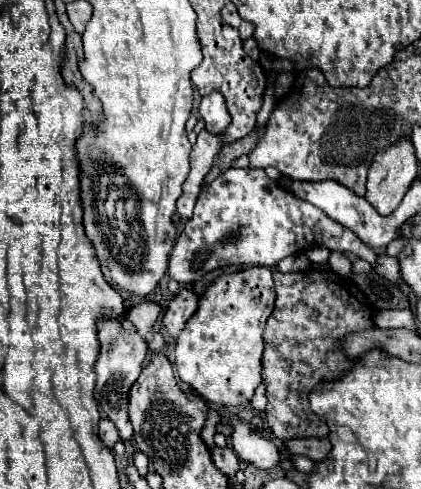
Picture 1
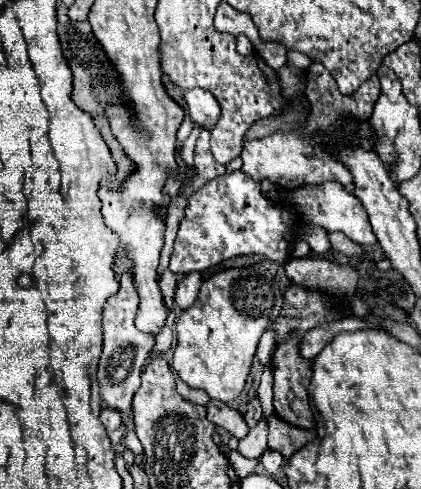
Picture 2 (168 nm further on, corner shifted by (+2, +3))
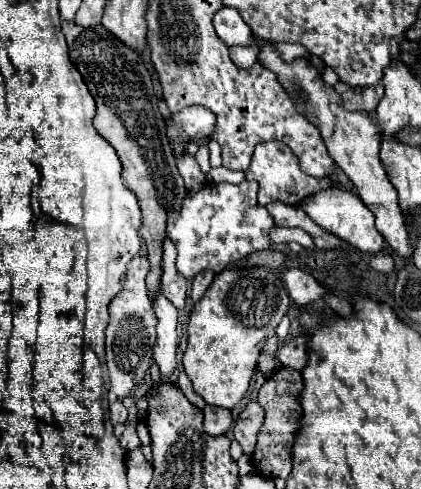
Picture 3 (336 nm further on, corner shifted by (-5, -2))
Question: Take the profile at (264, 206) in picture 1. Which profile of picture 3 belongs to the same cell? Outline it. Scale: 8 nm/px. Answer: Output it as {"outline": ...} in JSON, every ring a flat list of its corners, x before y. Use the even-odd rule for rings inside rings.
{"outline":[[243,181,239,185,231,183,207,183,203,189,197,193,189,193,183,199,183,205,179,211,171,213,167,221,167,235,177,247,177,269,185,279,193,279,197,273,211,269,213,273,221,273,229,263,239,261,255,251,265,251,271,249,269,241,269,231,275,227,271,221,271,215,263,205,257,203,257,185,255,181]]}

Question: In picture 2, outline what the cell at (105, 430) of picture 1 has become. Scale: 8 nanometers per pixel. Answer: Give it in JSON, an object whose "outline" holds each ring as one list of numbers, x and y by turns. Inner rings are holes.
{"outline":[[104,408,102,414,100,414,100,420,106,426,106,430,114,430,114,428,118,428,122,424,122,414,118,410,114,410,114,408]]}

